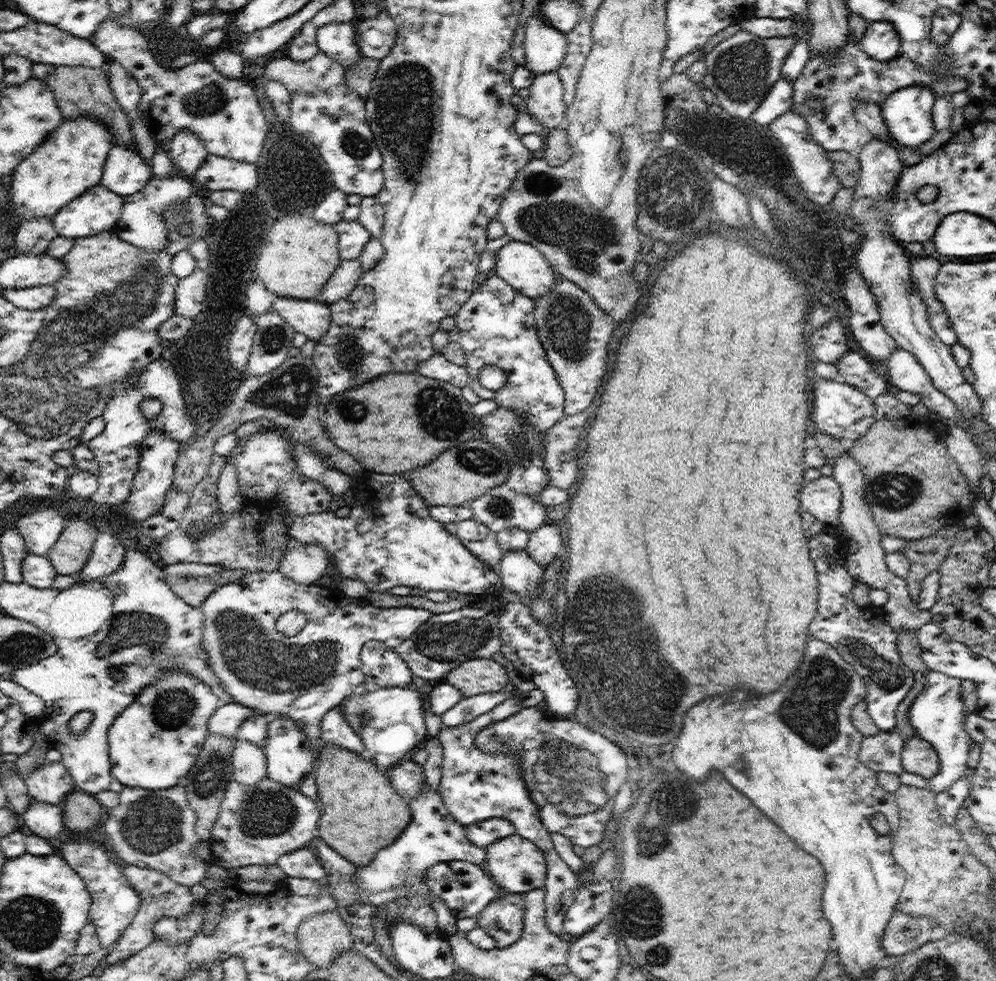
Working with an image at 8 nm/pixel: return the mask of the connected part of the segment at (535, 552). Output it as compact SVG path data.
M549 521L538 530L529 532L526 554L542 567L550 565L559 554L564 554L560 526L561 523Z

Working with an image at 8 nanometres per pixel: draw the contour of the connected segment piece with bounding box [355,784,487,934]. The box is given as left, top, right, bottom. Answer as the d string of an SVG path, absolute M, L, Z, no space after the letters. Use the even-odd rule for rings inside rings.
M429 784L423 786L421 794L407 800L411 810L411 821L400 835L400 838L376 853L374 860L361 867L355 874L355 882L366 889L392 890L393 888L407 888L405 895L400 895L394 902L386 902L384 906L388 916L398 921L406 921L418 926L426 933L438 933L436 914L429 899L429 886L426 884L425 874L431 866L450 860L466 860L472 864L484 864L486 847L476 846L468 837L465 826L460 824L444 806L438 792L434 792Z

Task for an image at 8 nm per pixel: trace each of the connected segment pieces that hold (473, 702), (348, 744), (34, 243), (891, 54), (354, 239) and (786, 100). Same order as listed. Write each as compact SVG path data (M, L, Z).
M510 687L502 691L483 692L471 697L464 697L454 707L450 707L440 715L444 726L460 726L465 722L472 722L477 716L490 712L500 703L508 701L512 696Z
M342 704L332 708L323 716L320 723L321 738L325 743L335 744L347 748L352 752L366 755L363 740L359 734L348 724L342 715Z
M41 216L20 221L15 235L16 252L18 255L43 254L57 236L51 218Z
M869 22L860 43L864 52L876 60L889 61L901 52L901 40L890 22Z
M342 220L334 225L334 229L339 236L339 255L342 261L357 259L372 237L357 220Z
M781 77L772 86L769 95L764 97L760 106L752 113L752 120L758 122L760 126L769 126L781 114L790 110L793 106L792 81Z

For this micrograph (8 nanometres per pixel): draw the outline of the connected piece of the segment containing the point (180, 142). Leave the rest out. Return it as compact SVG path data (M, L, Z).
M189 128L179 130L166 151L175 166L194 182L196 171L209 155L202 141Z

